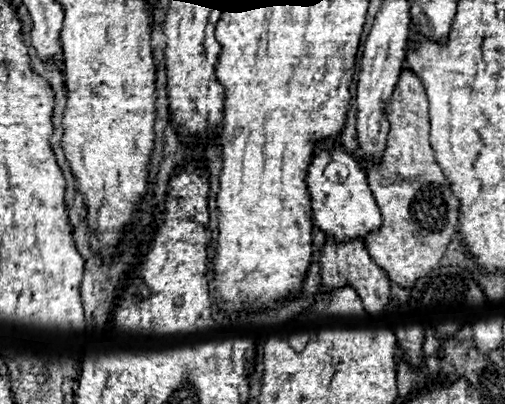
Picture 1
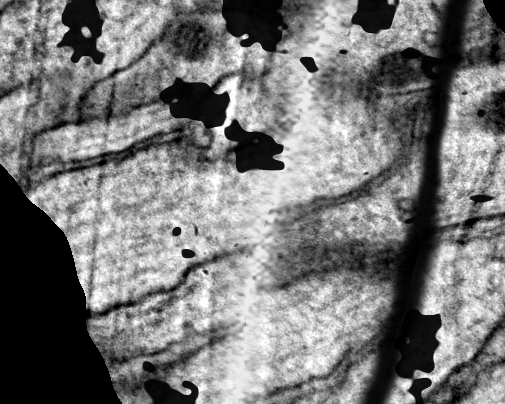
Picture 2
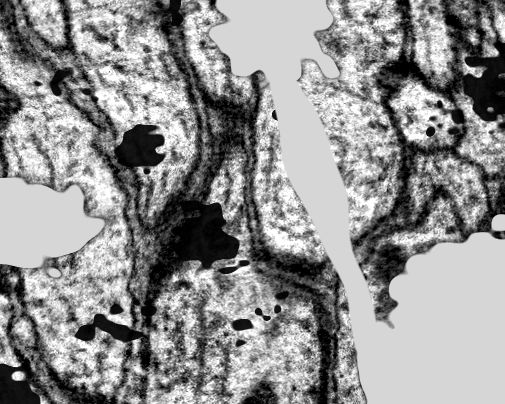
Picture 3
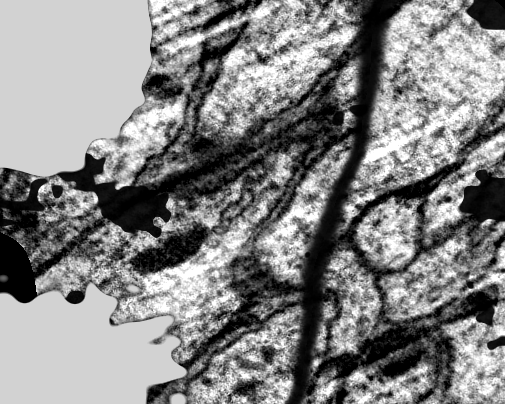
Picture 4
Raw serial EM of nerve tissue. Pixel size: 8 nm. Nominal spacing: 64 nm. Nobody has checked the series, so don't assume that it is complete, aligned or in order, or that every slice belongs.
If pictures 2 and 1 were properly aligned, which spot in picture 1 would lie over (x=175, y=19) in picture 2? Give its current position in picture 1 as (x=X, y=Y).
(x=454, y=207)

